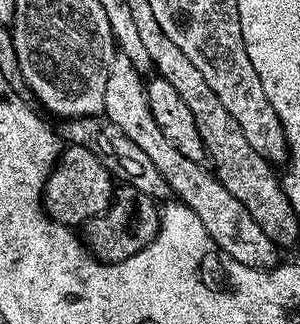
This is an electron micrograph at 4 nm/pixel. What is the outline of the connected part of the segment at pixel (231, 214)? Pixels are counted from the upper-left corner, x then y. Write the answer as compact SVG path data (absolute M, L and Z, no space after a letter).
M118 52L107 71L107 91L103 95L105 120L115 123L115 127L119 127L119 131L123 131L123 135L127 135L127 139L131 139L131 143L135 143L147 155L147 159L159 167L159 175L167 179L170 194L174 198L177 196L182 201L178 202L188 212L199 215L199 223L203 223L216 248L252 269L272 269L279 261L279 247L269 238L267 231L263 231L263 227L251 219L251 211L247 211L247 207L243 207L243 203L239 203L231 191L224 189L204 164L179 155L179 151L171 147L151 115L145 87L143 74L131 63L131 59L127 59L127 55Z

